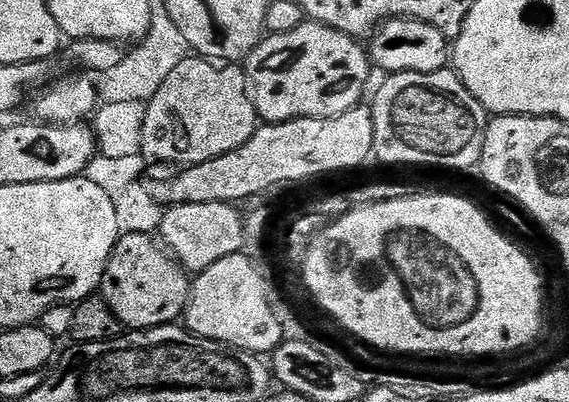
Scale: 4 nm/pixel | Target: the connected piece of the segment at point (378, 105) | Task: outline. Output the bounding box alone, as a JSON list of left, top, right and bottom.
[371,69,490,170]

